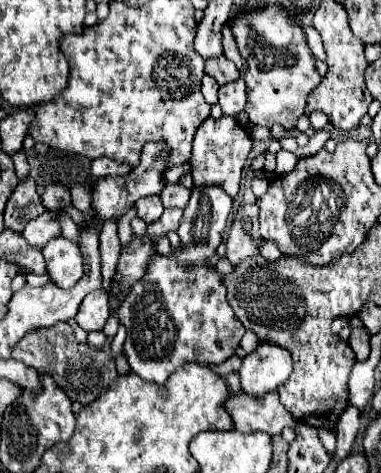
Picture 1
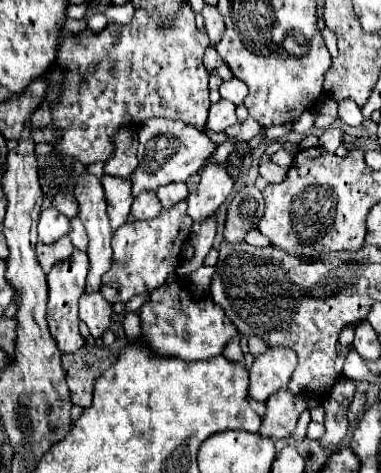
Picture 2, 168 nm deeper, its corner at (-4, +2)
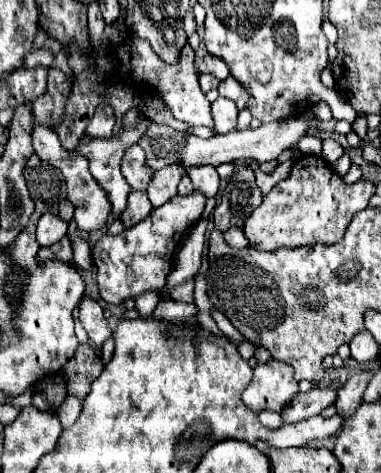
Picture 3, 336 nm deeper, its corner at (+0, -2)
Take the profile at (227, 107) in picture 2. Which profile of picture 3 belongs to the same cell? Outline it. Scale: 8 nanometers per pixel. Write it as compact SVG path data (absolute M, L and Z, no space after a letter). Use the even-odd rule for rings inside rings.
M216 99L212 103L212 117L214 117L214 131L216 133L228 133L236 127L236 115L238 107L230 99Z

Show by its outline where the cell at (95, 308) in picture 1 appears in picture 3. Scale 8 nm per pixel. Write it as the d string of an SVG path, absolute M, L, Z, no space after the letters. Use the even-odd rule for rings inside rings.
M90 297L82 299L82 303L80 303L80 317L78 319L84 325L88 337L92 339L92 343L96 347L100 347L112 335L100 303L94 301L94 299L90 299Z

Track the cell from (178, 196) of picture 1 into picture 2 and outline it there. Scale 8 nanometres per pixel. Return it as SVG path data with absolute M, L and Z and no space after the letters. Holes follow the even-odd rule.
M168 183L168 185L160 187L156 191L156 195L158 195L158 199L160 199L160 203L164 207L172 207L178 201L182 201L182 199L188 197L188 189L186 189L186 183Z

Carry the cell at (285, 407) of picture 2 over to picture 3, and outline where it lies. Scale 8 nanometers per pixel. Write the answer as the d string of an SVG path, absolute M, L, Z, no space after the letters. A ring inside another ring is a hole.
M320 387L320 389L310 389L306 393L300 393L290 401L290 407L282 411L282 423L298 423L302 419L308 419L312 415L318 415L322 409L334 403L336 397L336 387Z

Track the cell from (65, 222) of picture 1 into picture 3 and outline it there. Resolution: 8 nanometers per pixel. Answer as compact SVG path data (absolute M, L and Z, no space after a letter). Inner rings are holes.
M68 235L68 239L72 241L72 249L74 249L74 263L80 269L90 269L92 267L92 257L90 257L90 245L78 237L78 235Z

